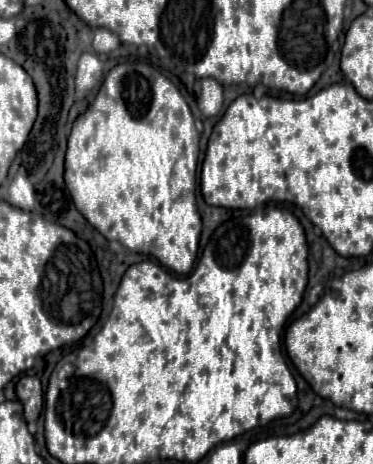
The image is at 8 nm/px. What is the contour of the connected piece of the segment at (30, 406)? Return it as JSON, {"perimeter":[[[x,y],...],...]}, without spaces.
{"perimeter":[[[23,376],[17,386],[17,398],[21,400],[25,408],[25,418],[27,422],[35,422],[41,416],[43,410],[43,388],[37,376]]]}

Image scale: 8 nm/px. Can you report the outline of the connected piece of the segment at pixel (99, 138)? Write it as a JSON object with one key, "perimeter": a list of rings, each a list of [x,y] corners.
{"perimeter":[[[143,62],[119,64],[107,74],[89,110],[73,124],[65,156],[65,184],[75,208],[107,240],[115,240],[137,254],[153,256],[169,270],[187,276],[195,266],[201,238],[201,216],[195,204],[197,158],[199,134],[181,92]]]}

